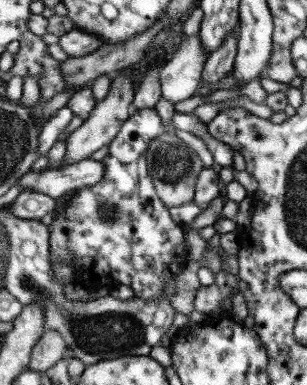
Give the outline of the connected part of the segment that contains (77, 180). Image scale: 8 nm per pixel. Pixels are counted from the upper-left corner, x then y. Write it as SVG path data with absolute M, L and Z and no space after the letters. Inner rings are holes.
M87 158L53 170L28 172L18 181L18 186L22 192L38 191L59 201L66 191L100 183L104 172L104 164Z

